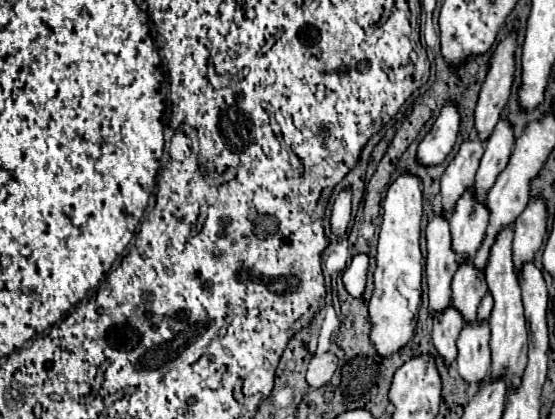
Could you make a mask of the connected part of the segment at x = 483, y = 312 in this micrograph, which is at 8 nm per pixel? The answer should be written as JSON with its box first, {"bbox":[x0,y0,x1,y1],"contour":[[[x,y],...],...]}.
{"bbox":[478,291,494,323],"contour":[[[486,291],[486,295],[482,297],[482,303],[480,303],[480,307],[478,307],[478,323],[486,321],[486,319],[490,317],[490,313],[492,313],[492,305],[494,305],[492,295]]]}

